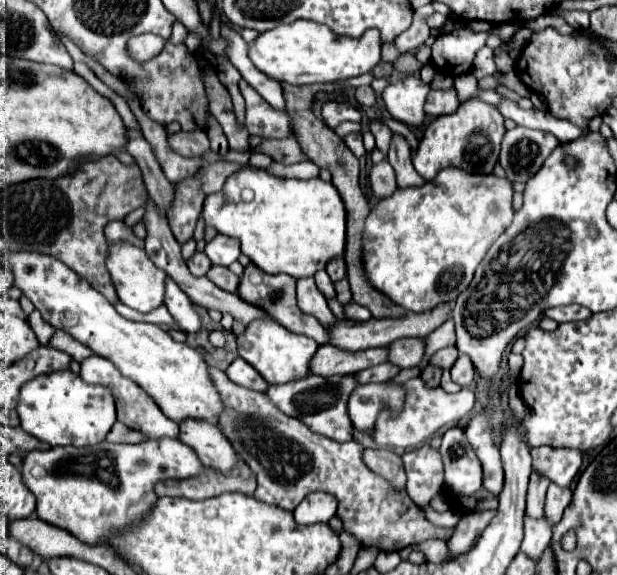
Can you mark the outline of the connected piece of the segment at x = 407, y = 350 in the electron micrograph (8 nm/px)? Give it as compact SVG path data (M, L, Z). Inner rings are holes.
M400 338L392 342L388 354L388 362L400 366L400 368L412 368L418 366L426 354L426 342L424 338Z

